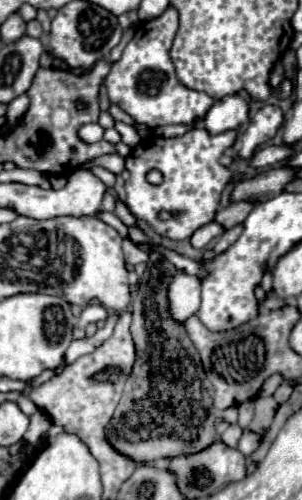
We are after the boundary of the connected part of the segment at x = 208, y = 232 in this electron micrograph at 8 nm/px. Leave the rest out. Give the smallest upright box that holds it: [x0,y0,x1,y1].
[191,221,223,249]

